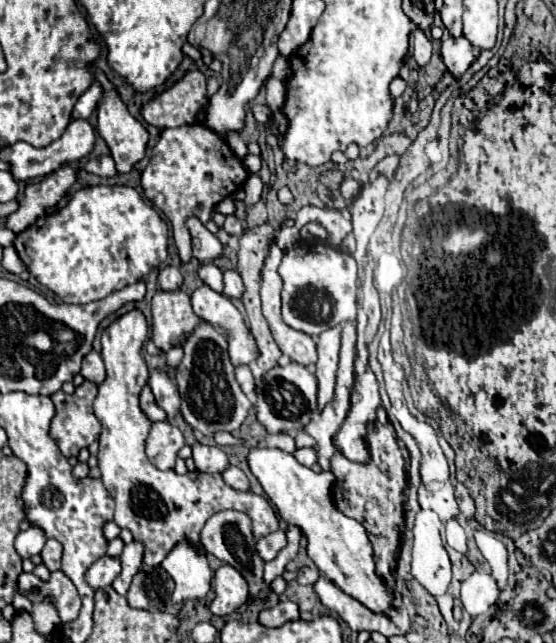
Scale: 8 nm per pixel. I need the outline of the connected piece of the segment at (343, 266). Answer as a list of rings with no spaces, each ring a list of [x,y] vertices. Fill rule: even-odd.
[[[303,242],[283,254],[283,260],[279,264],[279,274],[283,278],[281,312],[287,326],[299,332],[305,332],[309,336],[319,336],[327,328],[355,320],[359,280],[357,280],[357,262],[349,252],[343,252],[341,248],[333,248],[325,242]],[[305,288],[325,292],[325,302],[329,302],[329,308],[331,308],[329,316],[321,314],[321,320],[315,320],[315,316],[305,316],[295,308],[295,296],[299,290],[305,290]]]

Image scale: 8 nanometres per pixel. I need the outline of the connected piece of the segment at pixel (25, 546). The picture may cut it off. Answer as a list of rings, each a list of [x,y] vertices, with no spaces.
[[[29,528],[25,532],[19,532],[15,538],[15,550],[21,558],[31,558],[33,554],[39,554],[45,546],[45,536],[39,532],[39,528]]]

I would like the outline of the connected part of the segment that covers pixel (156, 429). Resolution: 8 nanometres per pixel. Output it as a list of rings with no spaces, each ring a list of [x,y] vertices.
[[[155,422],[151,426],[145,452],[151,464],[155,464],[159,470],[169,470],[175,466],[177,452],[183,446],[183,434],[175,426],[171,426],[169,422]]]

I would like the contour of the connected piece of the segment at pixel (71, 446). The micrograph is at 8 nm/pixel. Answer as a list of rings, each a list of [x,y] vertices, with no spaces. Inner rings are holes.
[[[85,380],[81,386],[75,388],[73,394],[65,394],[63,390],[51,394],[51,400],[55,404],[55,416],[51,420],[49,436],[57,442],[61,454],[65,458],[77,456],[81,448],[89,448],[89,444],[95,442],[101,432],[101,424],[93,414],[93,400],[95,400],[95,384]]]

